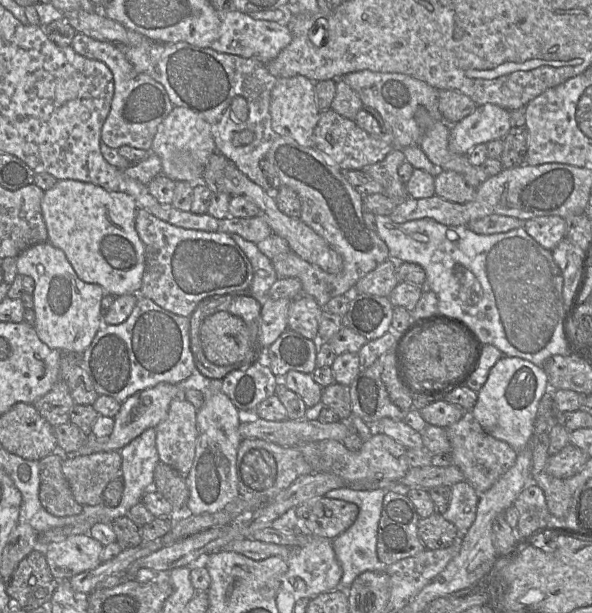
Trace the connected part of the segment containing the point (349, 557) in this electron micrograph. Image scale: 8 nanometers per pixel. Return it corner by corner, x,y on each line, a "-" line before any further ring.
345,486
326,493
325,496
330,499
355,503
359,507
359,514
355,522
346,531
332,540
336,558
343,571
337,589
348,591
356,577
365,571
385,571
387,565
381,562
377,555
377,534
384,496
388,491
384,489
358,491

